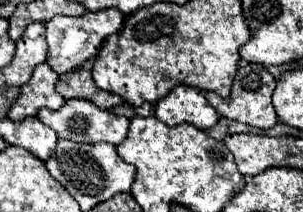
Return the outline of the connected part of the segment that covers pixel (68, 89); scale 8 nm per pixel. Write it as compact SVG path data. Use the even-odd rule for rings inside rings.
M92 61L84 63L80 69L74 69L66 75L62 75L56 83L56 91L64 99L88 99L94 105L98 105L100 109L112 109L112 107L124 103L122 97L96 87L96 83L92 79Z

